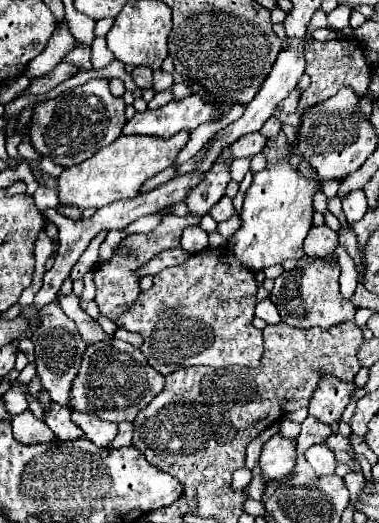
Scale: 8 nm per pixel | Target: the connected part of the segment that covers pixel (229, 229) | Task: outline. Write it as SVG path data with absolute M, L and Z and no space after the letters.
M233 215L231 219L227 219L225 223L221 223L221 225L217 225L217 231L225 237L225 239L229 239L237 229L241 227L241 217L239 215Z

